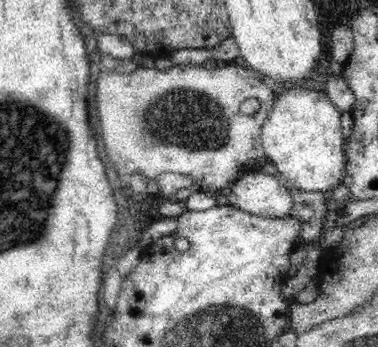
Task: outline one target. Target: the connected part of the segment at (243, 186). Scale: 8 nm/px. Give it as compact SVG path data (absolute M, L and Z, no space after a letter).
M265 173L238 177L226 192L229 205L269 220L285 220L293 215L293 198L286 181Z

